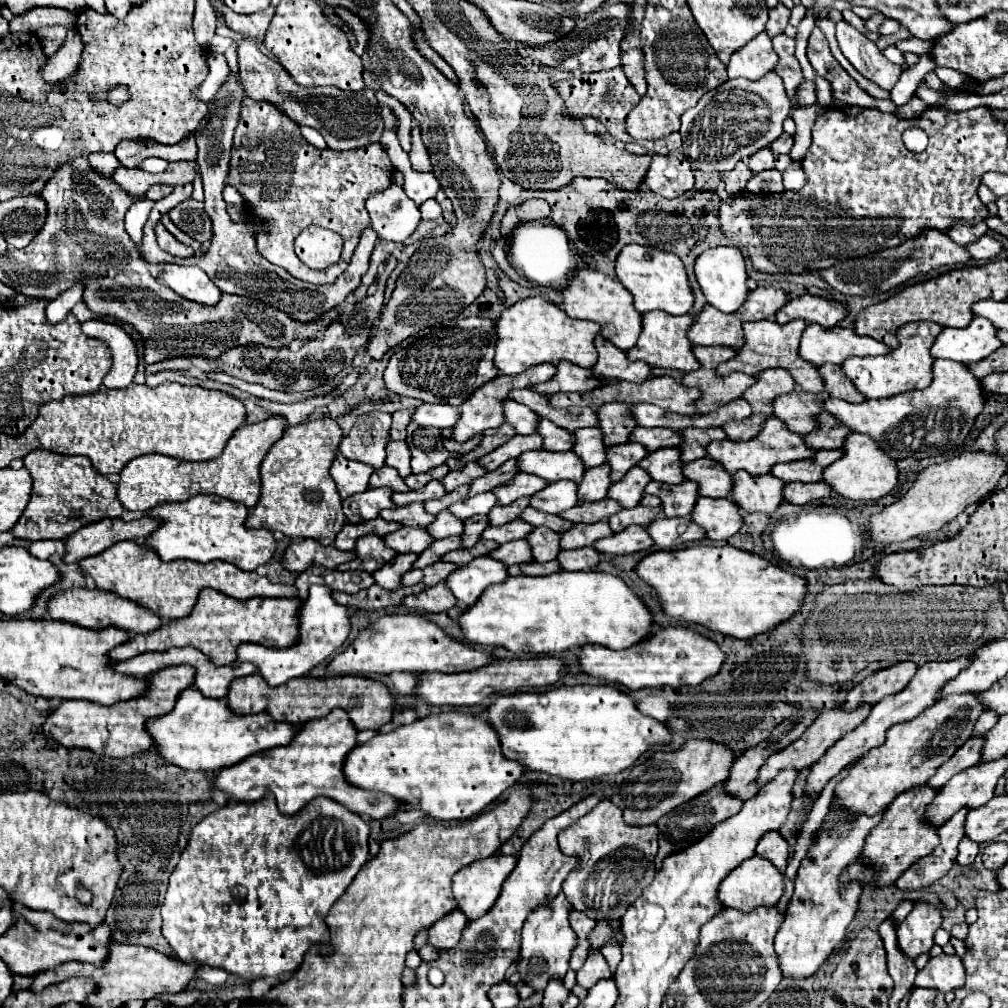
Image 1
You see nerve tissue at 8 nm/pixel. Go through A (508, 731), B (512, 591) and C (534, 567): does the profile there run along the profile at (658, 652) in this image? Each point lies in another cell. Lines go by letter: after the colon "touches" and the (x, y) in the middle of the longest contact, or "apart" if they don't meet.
A: touches (614, 684)
B: touches (614, 648)
C: apart

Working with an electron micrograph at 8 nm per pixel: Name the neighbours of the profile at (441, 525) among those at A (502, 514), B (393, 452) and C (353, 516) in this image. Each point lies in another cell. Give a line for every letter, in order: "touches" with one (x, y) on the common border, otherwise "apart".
A: apart
B: apart
C: apart

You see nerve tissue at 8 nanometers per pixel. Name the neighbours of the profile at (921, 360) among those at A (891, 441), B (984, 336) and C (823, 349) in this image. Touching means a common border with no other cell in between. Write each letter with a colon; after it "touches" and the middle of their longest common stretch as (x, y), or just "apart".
A: touches (908, 390)
B: touches (932, 342)
C: touches (865, 356)

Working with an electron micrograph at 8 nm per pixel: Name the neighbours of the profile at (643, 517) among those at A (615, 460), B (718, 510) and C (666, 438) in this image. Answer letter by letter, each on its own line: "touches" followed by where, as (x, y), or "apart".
A: apart
B: apart
C: apart

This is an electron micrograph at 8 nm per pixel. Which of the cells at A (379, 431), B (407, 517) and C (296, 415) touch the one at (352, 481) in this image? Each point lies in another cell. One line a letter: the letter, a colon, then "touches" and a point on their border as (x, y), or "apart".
A: touches (356, 460)
B: apart
C: apart

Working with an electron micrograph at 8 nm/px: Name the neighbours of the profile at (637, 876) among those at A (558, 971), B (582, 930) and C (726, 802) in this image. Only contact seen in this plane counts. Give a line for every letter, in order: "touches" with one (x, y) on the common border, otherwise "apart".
A: touches (567, 898)
B: touches (585, 914)
C: touches (658, 845)

